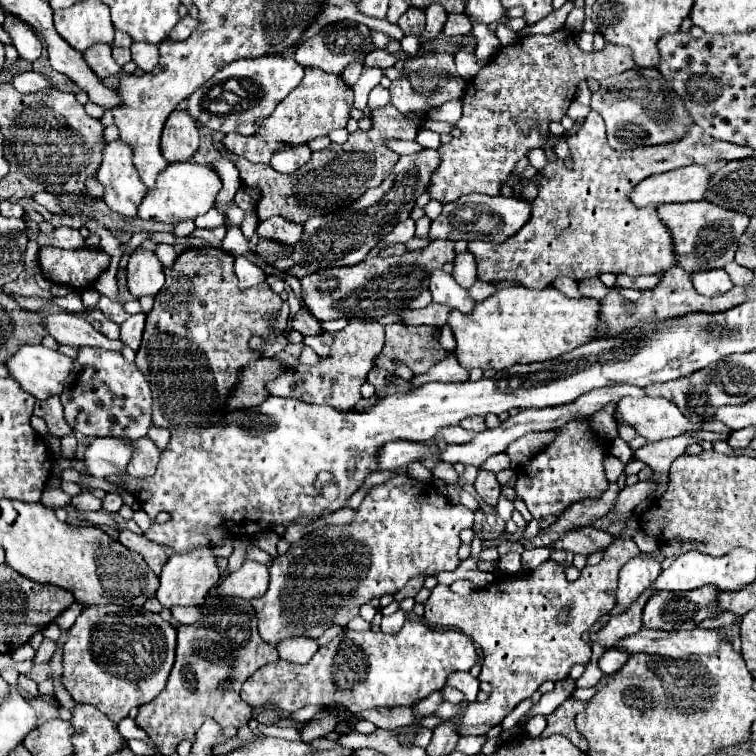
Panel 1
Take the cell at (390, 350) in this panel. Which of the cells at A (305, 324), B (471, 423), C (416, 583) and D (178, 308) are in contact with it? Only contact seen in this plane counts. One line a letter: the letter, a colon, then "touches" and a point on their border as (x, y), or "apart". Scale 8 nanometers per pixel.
A: apart
B: apart
C: apart
D: apart

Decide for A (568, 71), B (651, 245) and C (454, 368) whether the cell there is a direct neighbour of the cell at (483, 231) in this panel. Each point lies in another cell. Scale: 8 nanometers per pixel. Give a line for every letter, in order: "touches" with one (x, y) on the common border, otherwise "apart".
A: touches (472, 193)
B: touches (510, 235)
C: apart

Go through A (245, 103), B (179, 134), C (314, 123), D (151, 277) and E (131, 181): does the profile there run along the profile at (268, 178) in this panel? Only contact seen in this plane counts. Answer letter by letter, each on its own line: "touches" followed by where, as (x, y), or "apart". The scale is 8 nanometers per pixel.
A: apart
B: apart
C: touches (253, 161)
D: apart
E: apart

